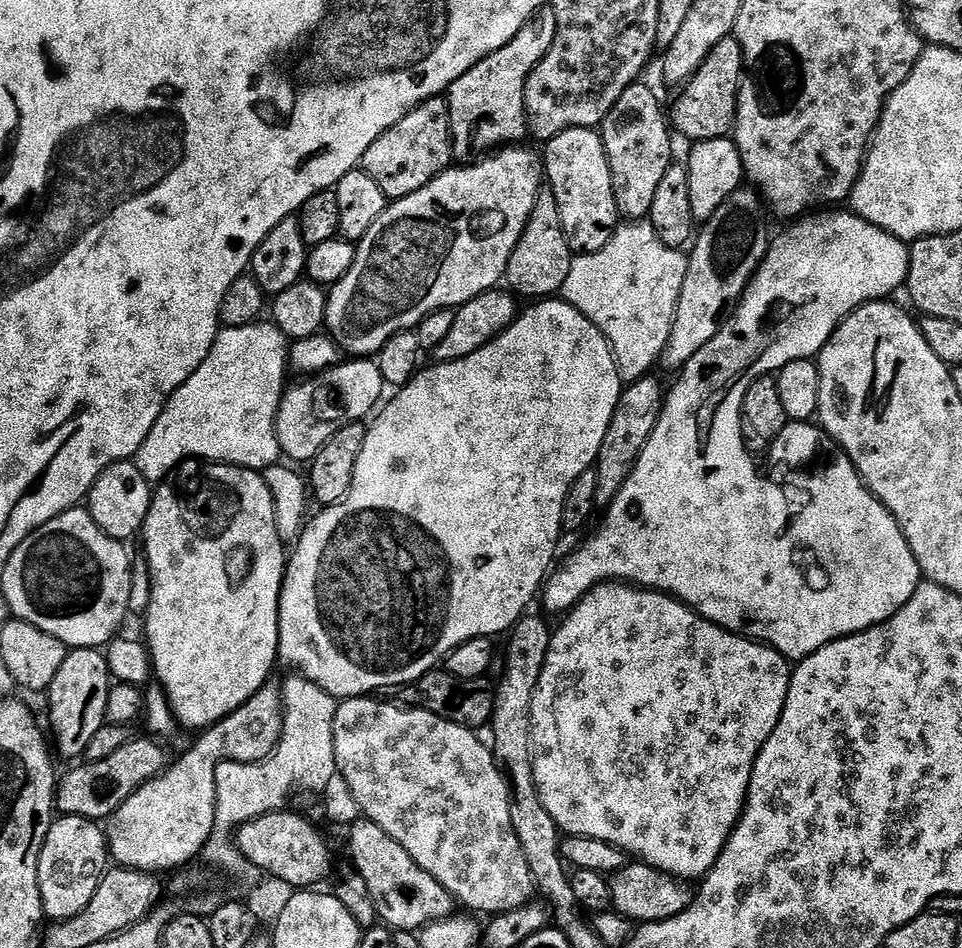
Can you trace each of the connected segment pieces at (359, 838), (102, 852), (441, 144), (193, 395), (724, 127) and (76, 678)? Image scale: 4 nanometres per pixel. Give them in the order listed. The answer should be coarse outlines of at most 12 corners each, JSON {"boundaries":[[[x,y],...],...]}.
{"boundaries":[[[380,826],[350,828],[377,917],[417,931],[455,901]],[[53,819],[38,858],[49,921],[74,918],[110,867],[105,829]],[[447,99],[382,134],[359,167],[401,200],[453,163]],[[271,322],[221,327],[134,463],[281,463],[290,372]],[[727,36],[679,89],[670,124],[688,142],[736,126],[744,51]],[[74,648],[46,690],[54,748],[75,761],[106,725],[107,655]]]}

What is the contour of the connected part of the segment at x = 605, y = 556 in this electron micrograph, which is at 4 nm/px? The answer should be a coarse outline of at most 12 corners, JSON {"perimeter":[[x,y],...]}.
{"perimeter":[[797,219],[547,577],[675,596],[789,662],[920,567],[823,427],[760,476],[745,366],[809,359],[909,245]]}

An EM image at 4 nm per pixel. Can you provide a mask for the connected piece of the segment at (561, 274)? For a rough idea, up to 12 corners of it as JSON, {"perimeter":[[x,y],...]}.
{"perimeter":[[541,190],[507,287],[555,297],[574,254],[552,191]]}

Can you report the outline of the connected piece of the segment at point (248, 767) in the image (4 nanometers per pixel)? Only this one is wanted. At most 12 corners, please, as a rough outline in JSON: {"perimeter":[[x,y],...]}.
{"perimeter":[[304,676],[281,687],[280,741],[219,761],[215,824],[283,811],[298,784],[337,774],[337,699]]}

